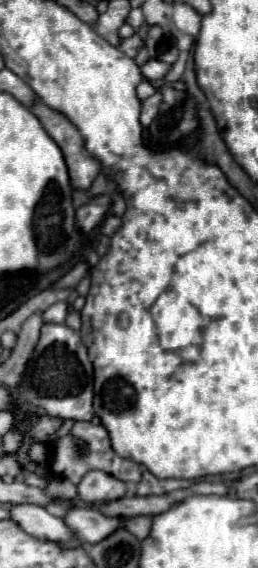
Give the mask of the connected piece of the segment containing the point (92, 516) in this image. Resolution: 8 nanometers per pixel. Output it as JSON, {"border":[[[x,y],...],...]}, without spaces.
{"border":[[[74,506],[64,520],[68,522],[68,526],[74,530],[74,534],[78,536],[78,540],[82,544],[96,544],[98,540],[104,540],[106,536],[110,536],[110,532],[114,532],[114,528],[124,526],[124,518],[112,518],[112,516],[102,516],[102,512],[98,512],[96,508],[80,508]]]}

